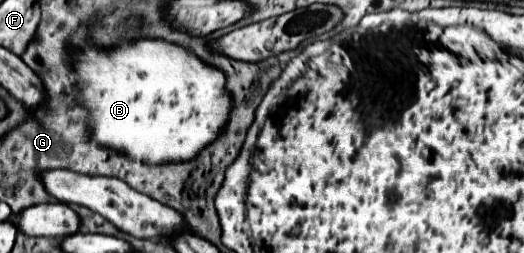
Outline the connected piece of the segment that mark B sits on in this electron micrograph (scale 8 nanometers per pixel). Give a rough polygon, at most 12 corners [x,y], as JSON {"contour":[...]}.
{"contour":[[158,39],[86,47],[96,143],[188,161],[228,121],[222,71]]}

